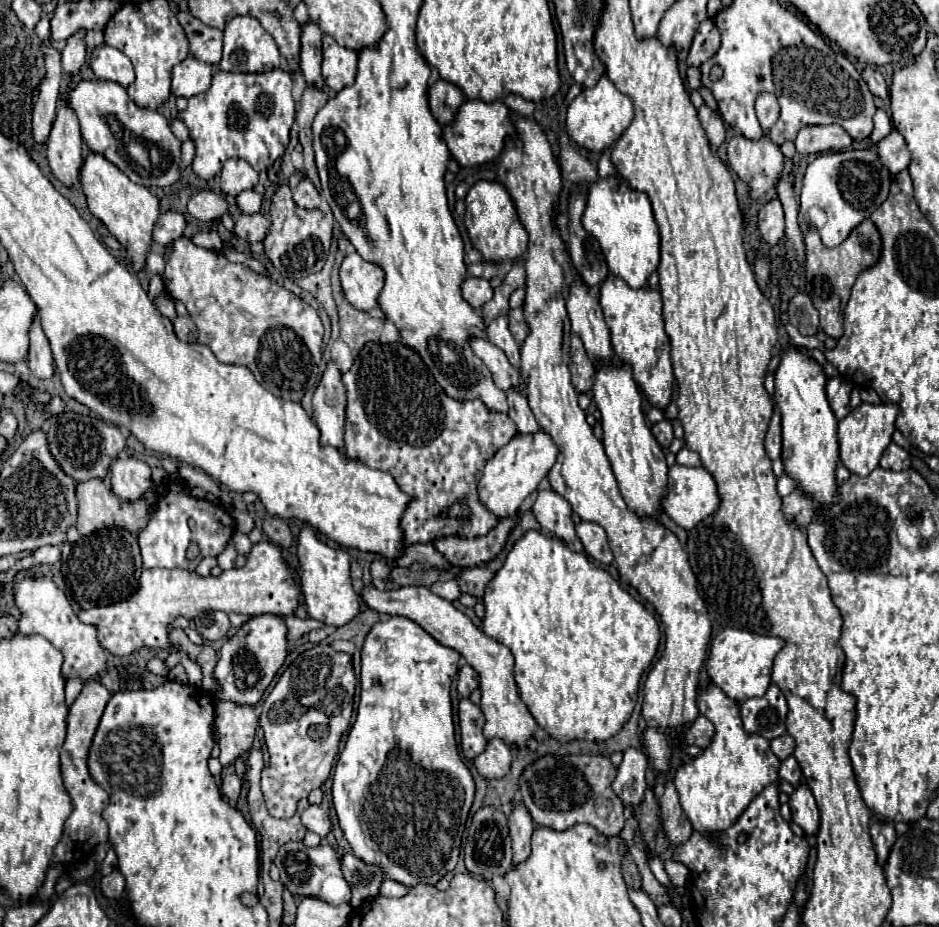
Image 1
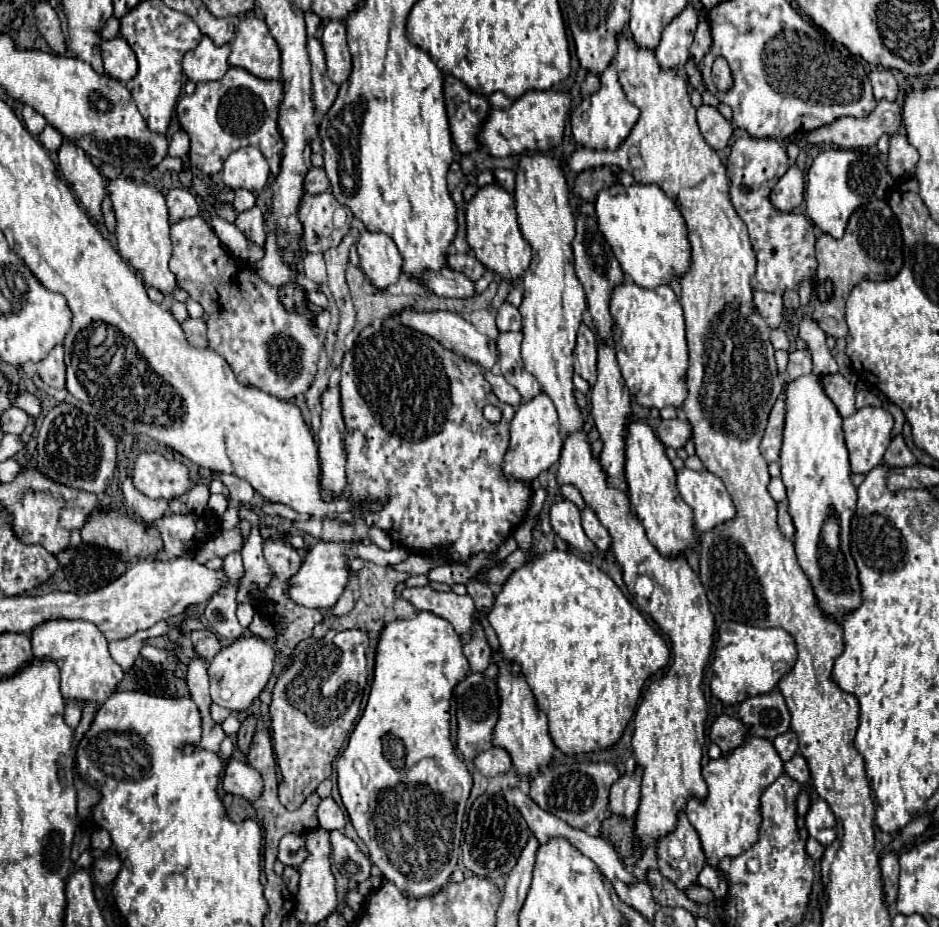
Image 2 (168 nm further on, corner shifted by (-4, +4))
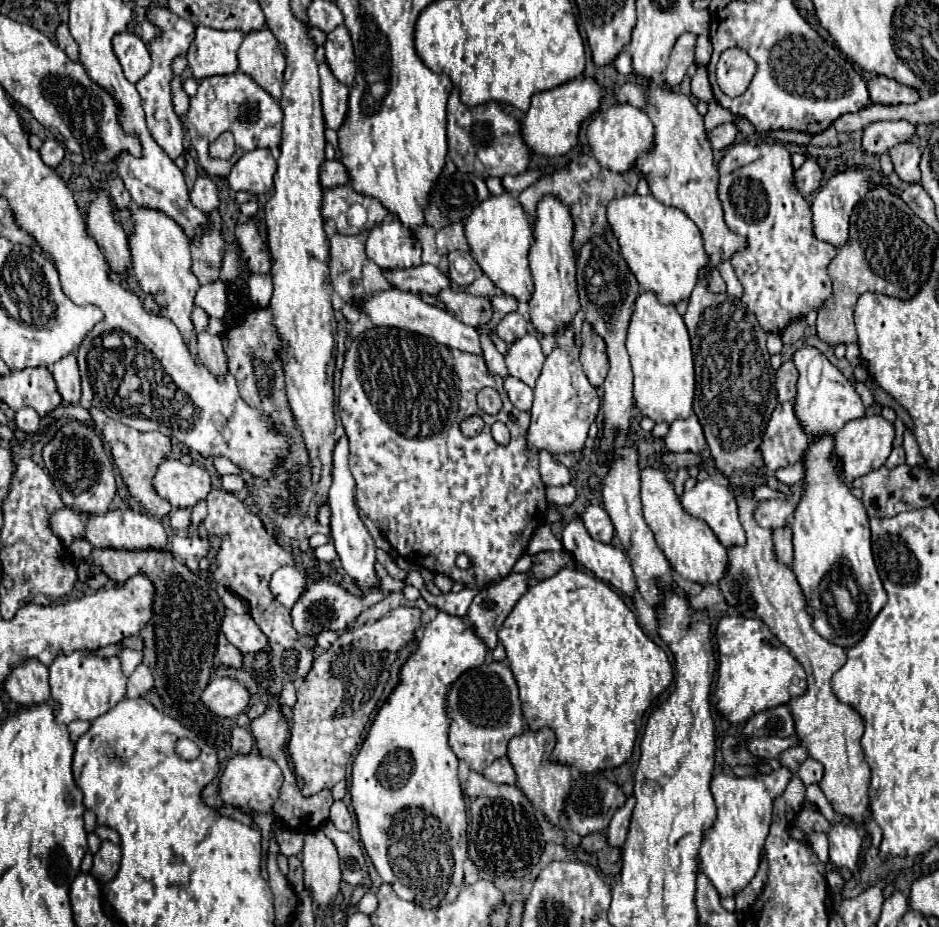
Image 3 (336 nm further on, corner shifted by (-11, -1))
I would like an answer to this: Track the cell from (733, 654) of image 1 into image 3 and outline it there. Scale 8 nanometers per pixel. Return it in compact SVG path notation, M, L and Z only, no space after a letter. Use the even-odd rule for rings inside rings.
M724 616L716 626L718 644L718 682L714 690L714 706L732 722L746 722L764 708L788 704L792 696L806 690L806 672L802 664L788 652L784 644L770 632L762 620Z

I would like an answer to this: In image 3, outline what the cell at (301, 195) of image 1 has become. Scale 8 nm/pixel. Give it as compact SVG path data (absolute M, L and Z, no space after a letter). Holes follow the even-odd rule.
M326 160L322 164L322 168L320 168L320 184L322 184L324 190L348 184L348 172L344 172L344 166L340 164L340 160L334 160L334 162Z

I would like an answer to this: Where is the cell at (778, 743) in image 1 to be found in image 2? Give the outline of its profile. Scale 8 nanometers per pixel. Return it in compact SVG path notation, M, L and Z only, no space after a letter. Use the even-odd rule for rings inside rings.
M787 731L785 735L779 735L775 741L773 741L777 753L781 755L783 761L789 761L795 753L797 753L797 747L799 747L799 741L797 741L797 735L793 731Z

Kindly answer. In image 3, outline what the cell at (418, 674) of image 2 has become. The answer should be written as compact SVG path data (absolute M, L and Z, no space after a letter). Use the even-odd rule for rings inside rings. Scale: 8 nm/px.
M438 612L438 616L432 622L428 622L424 626L424 630L420 632L416 650L402 664L402 668L400 668L400 680L398 680L396 688L390 692L388 700L378 710L378 714L376 714L376 718L374 718L370 730L368 730L368 736L366 736L366 740L364 740L362 748L358 750L358 756L354 758L354 764L352 764L350 794L352 794L352 806L354 806L354 812L356 812L356 818L358 818L358 826L360 826L362 844L364 844L364 848L366 848L372 864L376 866L380 878L386 884L390 884L394 888L394 892L402 900L410 900L410 902L414 902L418 906L424 906L424 908L436 908L442 902L442 898L446 896L448 888L450 886L460 886L462 878L464 878L462 876L462 866L464 866L464 860L466 860L466 846L468 846L468 840L466 840L468 816L466 816L464 792L462 792L462 786L460 786L460 780L458 780L458 758L452 752L452 748L448 746L448 728L450 728L452 718L448 716L448 710L446 710L446 696L448 696L448 690L450 690L452 682L456 682L466 670L480 666L484 662L484 658L486 658L486 646L480 642L480 638L474 634L474 630L468 628L462 618Z

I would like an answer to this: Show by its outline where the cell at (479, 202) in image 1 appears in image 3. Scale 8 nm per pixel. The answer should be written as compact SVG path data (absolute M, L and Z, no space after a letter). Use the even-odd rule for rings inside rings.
M504 192L500 196L490 196L488 200L480 202L472 214L468 216L466 224L466 238L472 256L484 270L484 274L508 296L514 296L518 302L526 304L532 296L532 274L528 266L528 248L532 246L532 226L520 202Z

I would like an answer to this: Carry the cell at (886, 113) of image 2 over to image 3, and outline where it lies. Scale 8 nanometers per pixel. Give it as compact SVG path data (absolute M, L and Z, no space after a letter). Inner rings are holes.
M886 120L874 122L862 132L862 150L866 154L884 154L898 142L906 142L914 136L916 126L908 120Z

